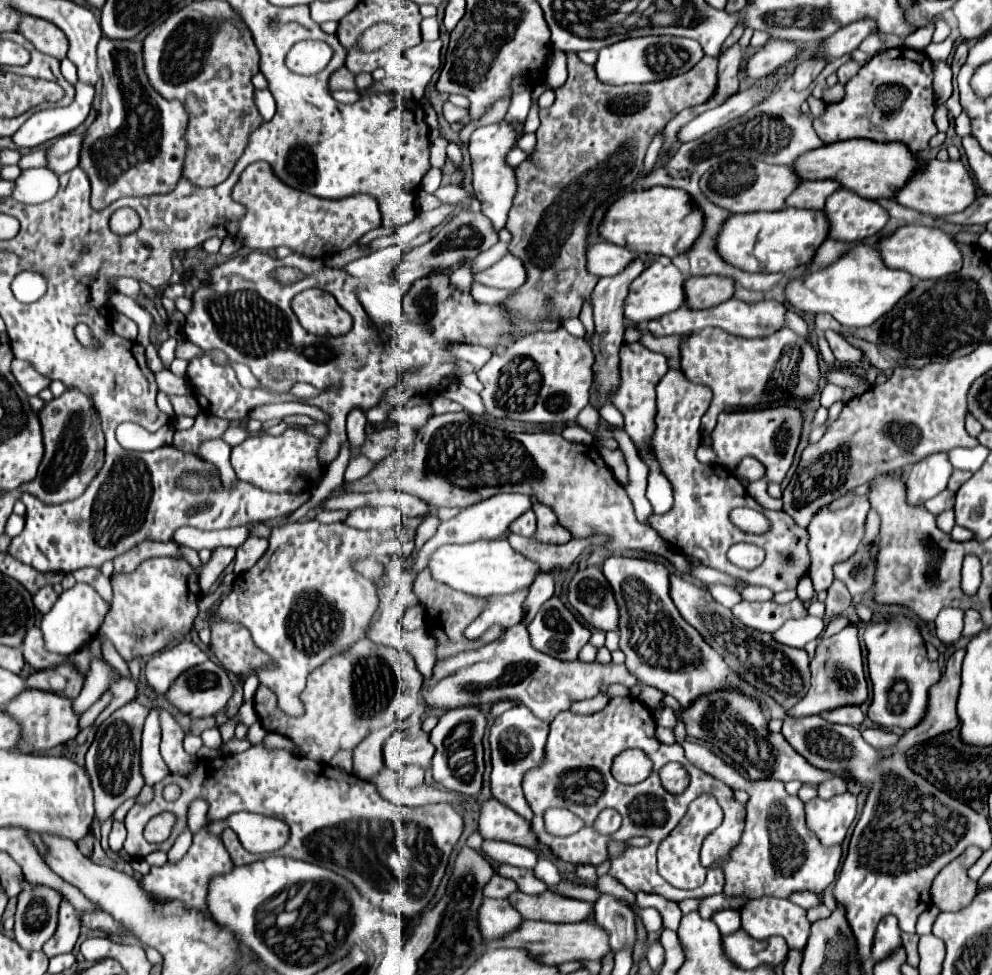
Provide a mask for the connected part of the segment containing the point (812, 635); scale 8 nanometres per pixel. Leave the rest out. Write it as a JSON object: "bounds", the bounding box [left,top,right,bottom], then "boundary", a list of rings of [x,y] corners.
{"bounds":[774,616,824,648],"boundary":[[[806,616],[806,618],[784,622],[784,626],[774,632],[774,638],[780,644],[788,644],[788,646],[794,646],[794,648],[804,648],[810,640],[816,640],[822,630],[824,630],[824,620]]]}

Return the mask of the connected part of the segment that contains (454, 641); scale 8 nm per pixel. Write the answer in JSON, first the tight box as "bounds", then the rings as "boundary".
{"bounds":[414,570,505,660],"boundary":[[[422,570],[418,574],[418,578],[414,582],[414,592],[426,608],[426,630],[436,640],[436,660],[456,656],[464,650],[479,649],[498,639],[505,630],[500,626],[495,626],[494,632],[483,639],[469,641],[464,638],[464,628],[476,618],[476,614],[480,614],[480,598],[472,598],[470,594],[464,594],[464,592],[452,590],[448,586],[440,586],[438,582],[432,582],[432,578],[428,578],[428,570]]]}

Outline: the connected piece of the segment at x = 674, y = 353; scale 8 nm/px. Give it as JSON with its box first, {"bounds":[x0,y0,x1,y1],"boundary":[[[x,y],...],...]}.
{"bounds":[636,326,684,368],"boundary":[[[636,326],[640,330],[640,344],[644,344],[648,350],[654,350],[654,352],[662,352],[666,358],[668,358],[668,366],[670,368],[680,368],[680,344],[682,344],[682,338],[684,336],[662,336],[662,338],[656,338],[648,332],[646,326]]]}

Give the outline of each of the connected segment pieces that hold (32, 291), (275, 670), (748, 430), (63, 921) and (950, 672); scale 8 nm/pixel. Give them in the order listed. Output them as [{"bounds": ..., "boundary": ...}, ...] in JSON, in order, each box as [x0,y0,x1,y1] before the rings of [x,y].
[{"bounds":[12,270,48,302],"boundary":[[[34,270],[20,272],[12,282],[12,292],[20,302],[36,302],[46,294],[48,280],[44,274]]]},{"bounds":[218,522,382,716],"boundary":[[[288,522],[272,530],[270,546],[264,556],[244,574],[234,578],[232,592],[222,598],[218,612],[226,620],[244,624],[258,648],[274,658],[274,666],[268,670],[258,670],[258,680],[262,686],[270,688],[278,698],[278,708],[288,716],[302,716],[304,706],[300,702],[300,692],[306,686],[306,678],[312,670],[322,666],[336,654],[342,654],[358,640],[366,636],[366,628],[378,608],[378,594],[374,582],[366,580],[354,570],[354,562],[368,558],[370,550],[380,542],[382,534],[378,530],[356,530],[344,522],[318,524],[308,522]]]},{"bounds":[710,404,802,510],"boundary":[[[774,404],[770,408],[752,408],[752,410],[736,410],[736,412],[722,412],[718,416],[718,424],[712,430],[710,438],[712,438],[712,450],[716,452],[716,462],[728,470],[734,470],[740,460],[744,456],[752,456],[758,462],[764,464],[766,474],[748,484],[748,494],[764,508],[770,510],[780,510],[782,508],[782,500],[774,500],[772,496],[768,496],[766,488],[770,482],[782,482],[788,468],[792,466],[794,460],[794,452],[798,448],[800,442],[800,432],[802,432],[802,410],[794,404]]]},{"bounds":[42,898,80,956],"boundary":[[[62,898],[58,930],[44,944],[42,950],[48,956],[58,956],[58,954],[64,954],[64,952],[72,952],[78,936],[80,936],[80,914],[74,910],[74,906],[66,898]]]},{"bounds":[880,650,964,758],"boundary":[[[958,650],[958,652],[954,652],[954,654],[950,656],[950,660],[946,662],[946,668],[944,668],[940,680],[938,680],[938,682],[930,688],[930,692],[928,692],[928,708],[926,708],[926,716],[924,716],[914,728],[906,730],[906,732],[900,736],[900,740],[898,740],[896,746],[892,746],[890,750],[882,750],[880,754],[882,754],[884,758],[888,758],[888,756],[892,756],[892,754],[898,754],[898,752],[906,752],[908,748],[912,748],[912,746],[916,746],[916,744],[922,744],[922,742],[926,742],[926,740],[930,740],[930,738],[934,738],[934,736],[938,736],[938,734],[942,734],[942,732],[952,730],[952,728],[958,726],[956,698],[958,698],[958,690],[960,690],[962,658],[964,658],[964,650]]]}]

